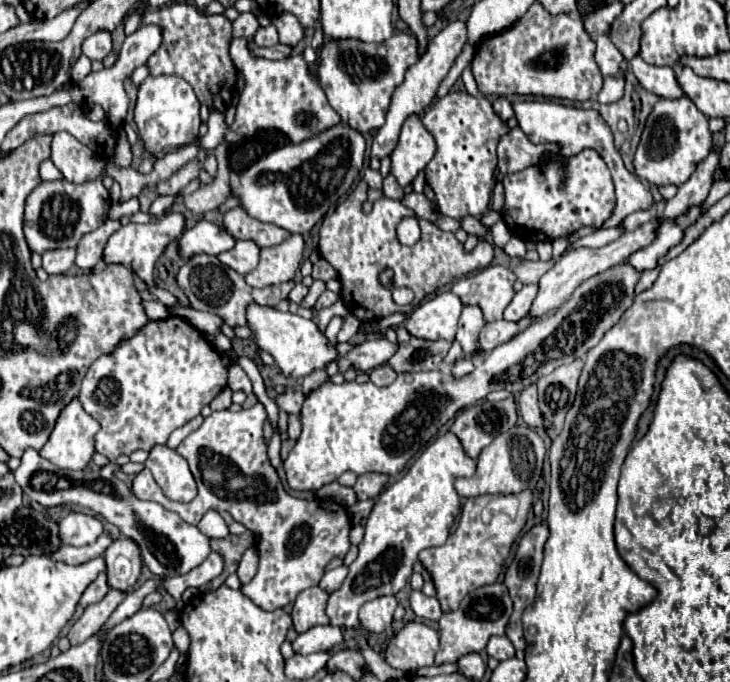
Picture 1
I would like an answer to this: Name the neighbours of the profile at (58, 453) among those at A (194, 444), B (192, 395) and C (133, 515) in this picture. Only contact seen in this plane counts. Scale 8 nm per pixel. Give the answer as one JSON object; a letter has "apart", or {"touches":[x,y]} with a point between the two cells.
{"A":"apart","B":{"touches":[91,417]},"C":{"touches":[59,465]}}

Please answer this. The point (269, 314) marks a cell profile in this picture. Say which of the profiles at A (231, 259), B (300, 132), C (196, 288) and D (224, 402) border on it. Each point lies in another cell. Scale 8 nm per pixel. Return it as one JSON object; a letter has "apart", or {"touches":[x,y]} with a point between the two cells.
{"A":"apart","B":"apart","C":{"touches":[260,306]},"D":"apart"}

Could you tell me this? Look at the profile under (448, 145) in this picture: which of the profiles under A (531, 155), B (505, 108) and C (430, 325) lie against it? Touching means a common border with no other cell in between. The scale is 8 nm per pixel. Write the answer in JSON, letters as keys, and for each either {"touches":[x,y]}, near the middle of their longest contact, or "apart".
{"A":{"touches":[497,148]},"B":{"touches":[495,111]},"C":"apart"}

